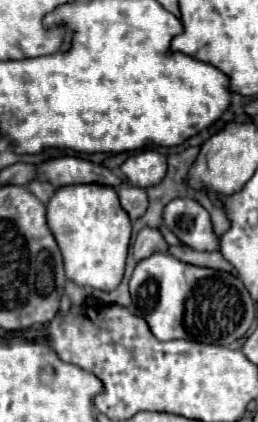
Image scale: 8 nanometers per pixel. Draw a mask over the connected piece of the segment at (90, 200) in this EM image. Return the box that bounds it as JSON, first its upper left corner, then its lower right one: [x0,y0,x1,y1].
[46,184,130,292]

